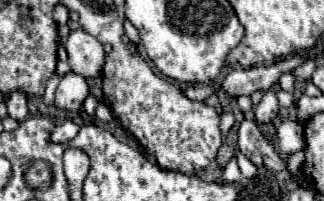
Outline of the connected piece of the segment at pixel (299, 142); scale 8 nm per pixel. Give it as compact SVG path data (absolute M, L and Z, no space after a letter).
M284 121L276 133L280 153L296 153L304 147L304 131L298 121Z

